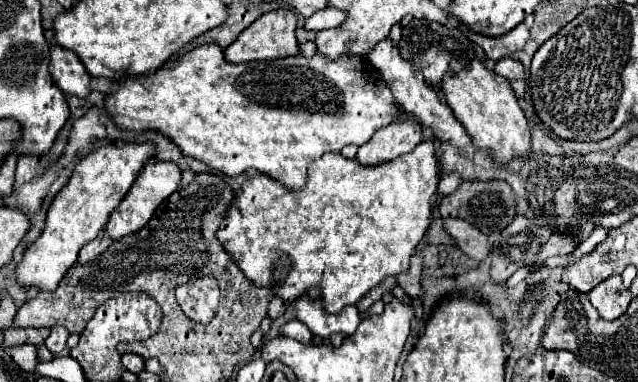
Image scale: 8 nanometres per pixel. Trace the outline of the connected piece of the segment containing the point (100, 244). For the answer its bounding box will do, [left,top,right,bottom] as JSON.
[78,235,112,263]

